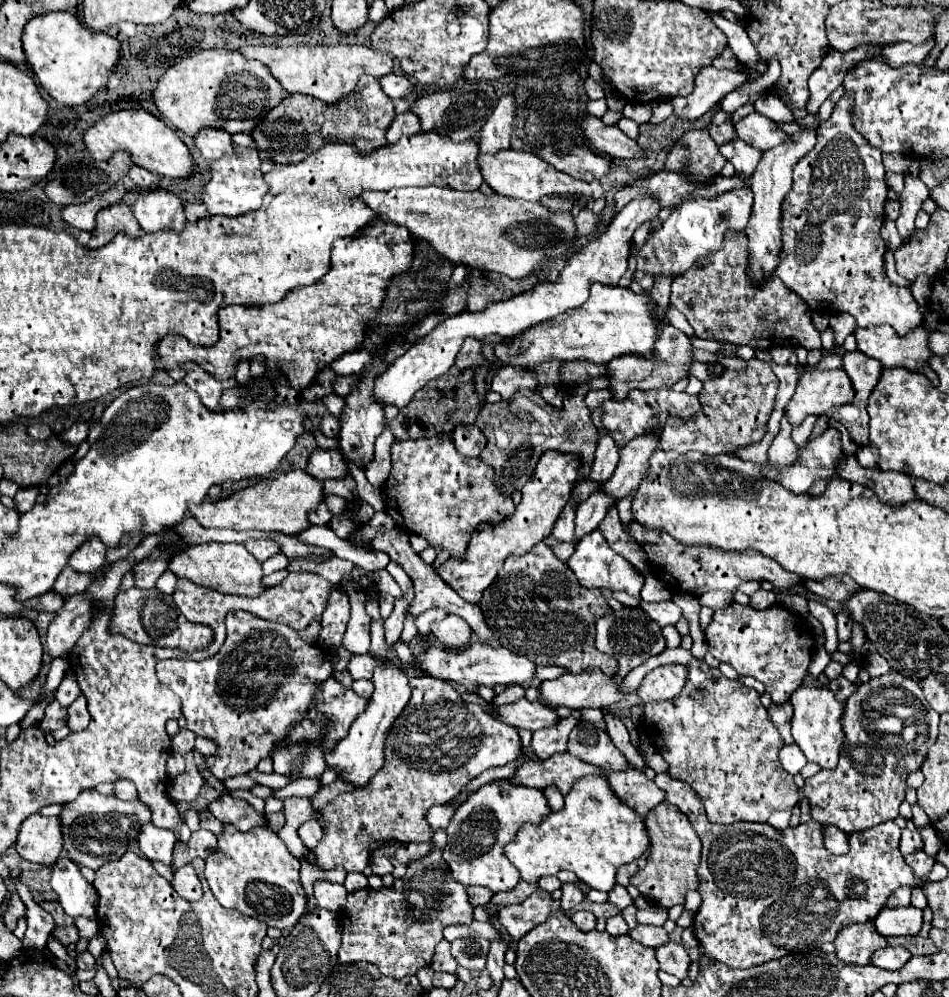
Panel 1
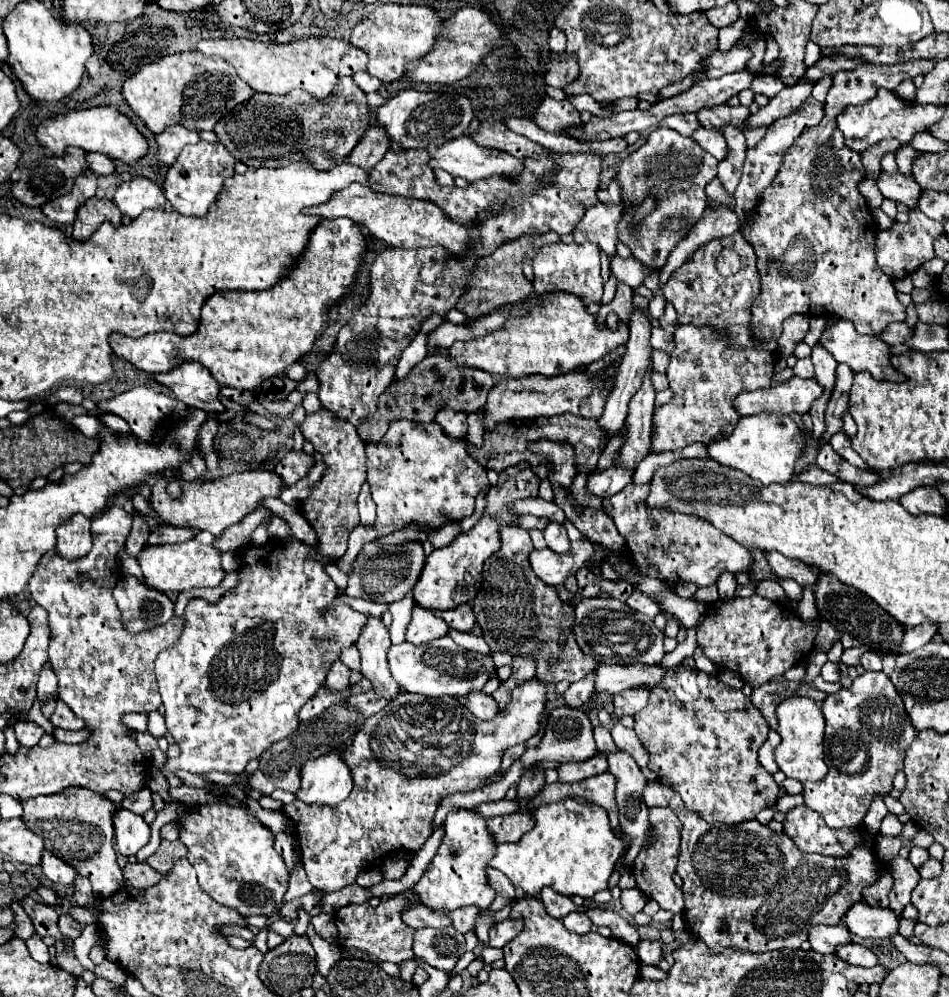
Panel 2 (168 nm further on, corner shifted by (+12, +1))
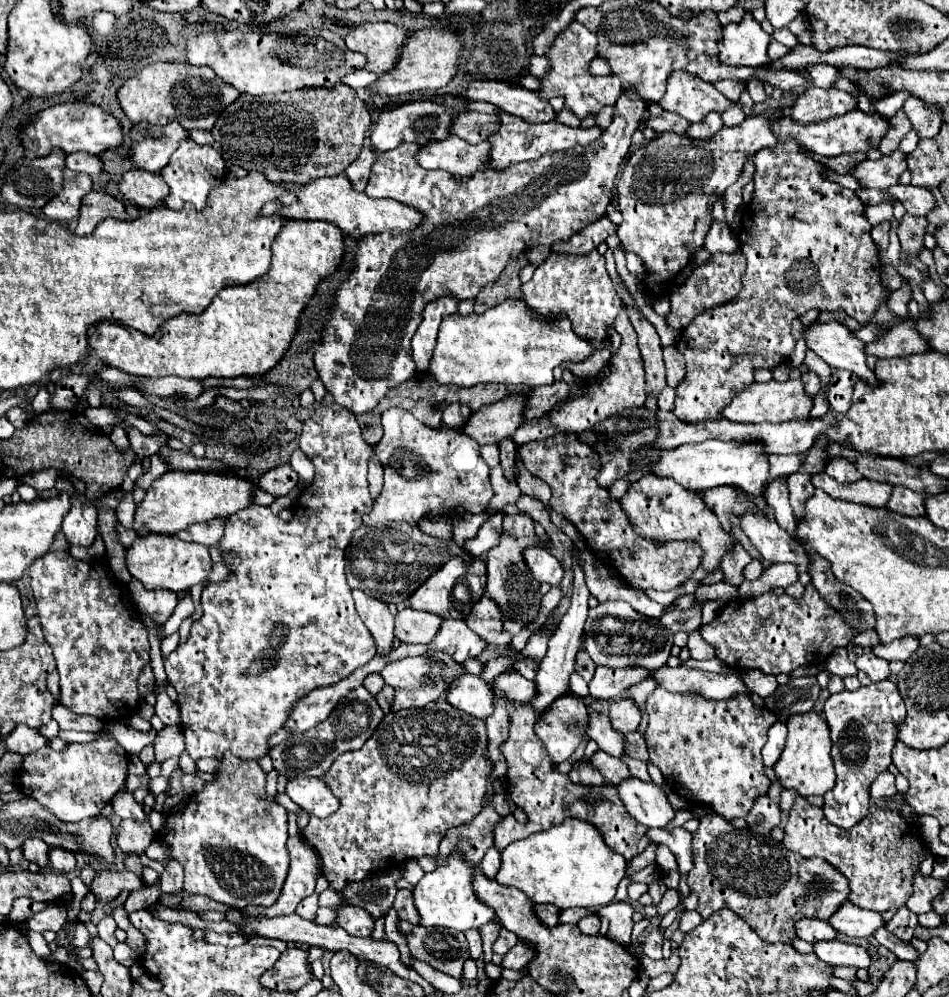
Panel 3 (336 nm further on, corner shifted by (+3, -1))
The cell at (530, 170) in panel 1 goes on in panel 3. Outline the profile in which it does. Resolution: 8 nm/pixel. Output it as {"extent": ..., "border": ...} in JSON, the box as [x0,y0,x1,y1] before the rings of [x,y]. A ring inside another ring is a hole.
{"extent":[418,136,490,176],"border":[[[448,136],[438,142],[420,146],[418,164],[428,170],[446,170],[452,176],[472,176],[476,170],[484,170],[488,162],[490,144],[470,144],[458,136]]]}

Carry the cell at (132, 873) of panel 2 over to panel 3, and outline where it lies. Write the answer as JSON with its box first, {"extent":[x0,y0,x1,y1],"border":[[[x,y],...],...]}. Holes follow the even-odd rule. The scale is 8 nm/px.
{"extent":[90,870,142,904],"border":[[[100,870],[94,880],[92,880],[92,886],[90,886],[90,892],[96,896],[96,900],[100,900],[102,904],[108,904],[112,902],[122,890],[124,892],[132,892],[132,890],[138,890],[142,888],[142,880],[124,870],[124,872],[118,872],[118,870]]]}

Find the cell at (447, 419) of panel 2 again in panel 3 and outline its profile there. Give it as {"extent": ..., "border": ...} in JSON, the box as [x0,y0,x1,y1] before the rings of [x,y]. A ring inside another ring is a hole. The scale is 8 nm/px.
{"extent":[442,404,470,428],"border":[[[450,404],[442,414],[442,424],[448,428],[460,428],[470,418],[470,408],[464,404]]]}

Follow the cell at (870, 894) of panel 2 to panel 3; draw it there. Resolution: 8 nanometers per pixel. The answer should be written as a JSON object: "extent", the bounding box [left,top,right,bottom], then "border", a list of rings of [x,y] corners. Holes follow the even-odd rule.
{"extent":[782,794,932,922],"border":[[[902,794],[890,798],[884,808],[870,802],[870,814],[866,814],[866,818],[858,822],[858,826],[852,826],[850,830],[836,828],[838,836],[830,836],[832,824],[822,814],[822,808],[810,804],[806,798],[796,798],[790,810],[788,824],[784,828],[786,836],[782,844],[786,846],[786,850],[792,850],[804,858],[816,856],[832,864],[850,882],[850,902],[860,908],[874,910],[882,916],[884,922],[890,922],[892,916],[902,906],[906,906],[920,862],[932,854],[922,840],[918,826],[900,816],[902,804]]]}

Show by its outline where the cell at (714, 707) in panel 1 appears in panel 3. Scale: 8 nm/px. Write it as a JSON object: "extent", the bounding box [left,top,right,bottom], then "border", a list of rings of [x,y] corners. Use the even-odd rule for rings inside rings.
{"extent":[644,688,776,818],"border":[[[656,688],[646,698],[644,710],[648,714],[644,738],[650,752],[650,762],[660,768],[670,790],[680,798],[686,798],[686,802],[710,806],[722,818],[744,818],[754,800],[768,792],[770,780],[764,774],[760,748],[766,744],[768,728],[776,722],[776,716],[766,708],[754,706],[748,694],[728,700],[706,700],[700,694],[672,694]]]}

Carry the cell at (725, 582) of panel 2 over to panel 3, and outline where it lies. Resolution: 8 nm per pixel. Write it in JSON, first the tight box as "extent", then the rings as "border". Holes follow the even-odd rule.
{"extent":[722,540,750,586],"border":[[[738,540],[732,542],[732,548],[726,552],[726,556],[722,558],[722,570],[724,570],[724,576],[726,576],[726,582],[728,584],[734,584],[734,586],[740,586],[740,582],[744,580],[742,578],[742,570],[744,566],[750,562],[750,554],[742,548],[742,544],[738,544]]]}

